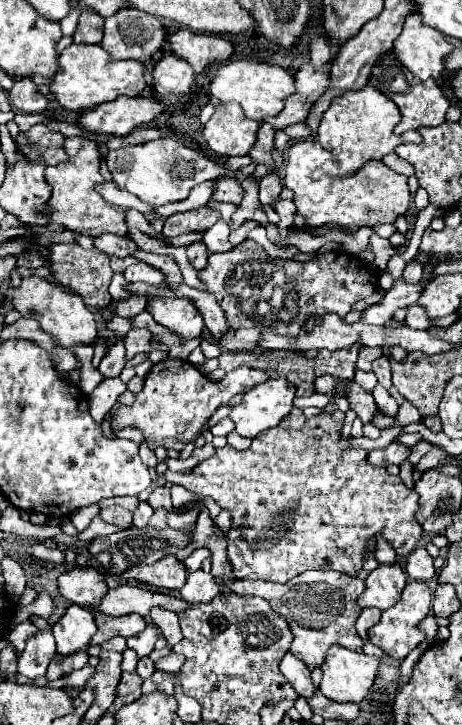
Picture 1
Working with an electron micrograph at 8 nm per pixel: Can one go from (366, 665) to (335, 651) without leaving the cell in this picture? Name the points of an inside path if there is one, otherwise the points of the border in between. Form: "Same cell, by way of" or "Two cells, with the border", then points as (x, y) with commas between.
Same cell, by way of (350, 662)

